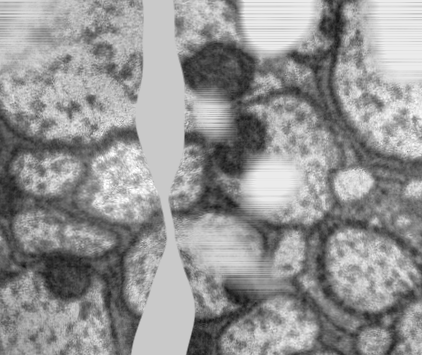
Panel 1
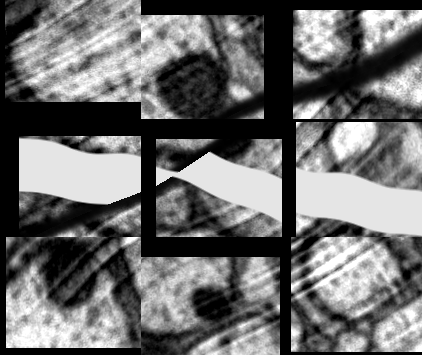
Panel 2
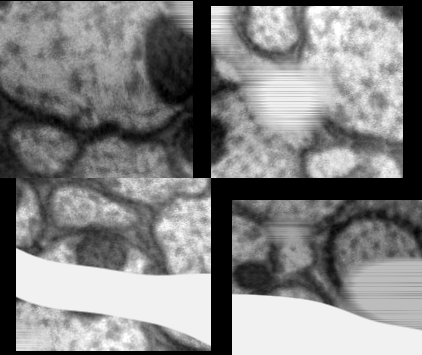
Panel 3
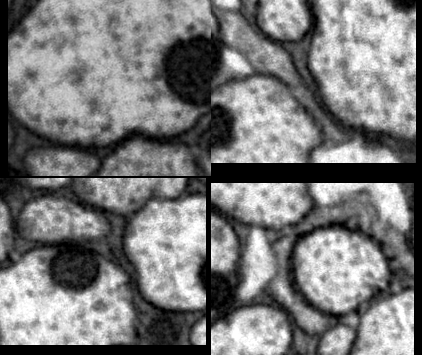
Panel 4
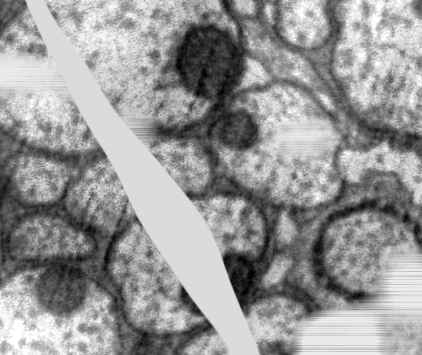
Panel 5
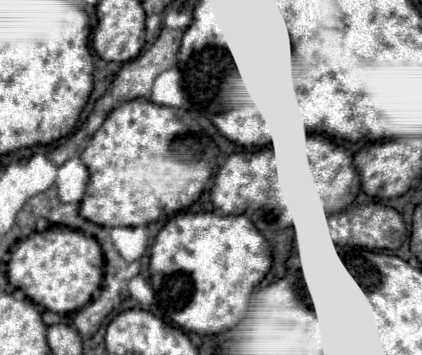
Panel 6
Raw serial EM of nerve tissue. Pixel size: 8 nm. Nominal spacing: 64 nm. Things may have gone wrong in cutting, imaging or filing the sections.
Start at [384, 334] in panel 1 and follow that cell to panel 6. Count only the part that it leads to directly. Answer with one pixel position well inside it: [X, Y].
[65, 344]

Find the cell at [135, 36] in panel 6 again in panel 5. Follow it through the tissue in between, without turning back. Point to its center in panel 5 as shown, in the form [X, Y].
[302, 22]

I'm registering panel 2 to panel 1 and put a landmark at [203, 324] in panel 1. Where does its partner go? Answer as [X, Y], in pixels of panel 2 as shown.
[167, 338]

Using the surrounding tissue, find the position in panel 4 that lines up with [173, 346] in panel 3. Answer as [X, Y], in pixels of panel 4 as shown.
[158, 312]

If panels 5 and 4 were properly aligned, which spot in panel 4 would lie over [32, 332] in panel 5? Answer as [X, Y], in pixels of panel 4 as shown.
[45, 310]

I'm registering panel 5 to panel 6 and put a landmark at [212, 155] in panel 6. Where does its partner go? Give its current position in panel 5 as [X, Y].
[214, 137]

